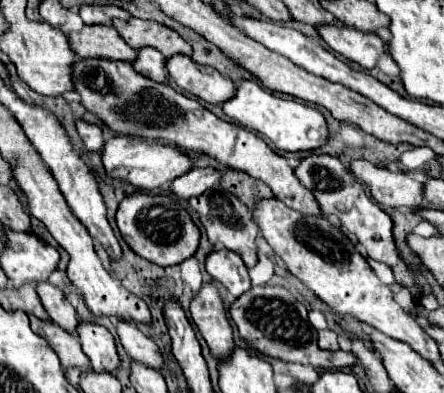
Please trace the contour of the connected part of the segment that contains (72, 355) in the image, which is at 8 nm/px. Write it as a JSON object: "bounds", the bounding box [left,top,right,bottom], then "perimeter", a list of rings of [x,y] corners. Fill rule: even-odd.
{"bounds":[29,314,91,370],"perimeter":[[[29,314],[29,320],[31,320],[33,332],[41,334],[45,340],[49,340],[51,348],[57,352],[57,356],[65,368],[75,366],[79,370],[87,370],[91,366],[89,358],[83,354],[81,344],[73,332],[67,332],[61,326],[55,326],[53,322],[37,320],[35,314]]]}

